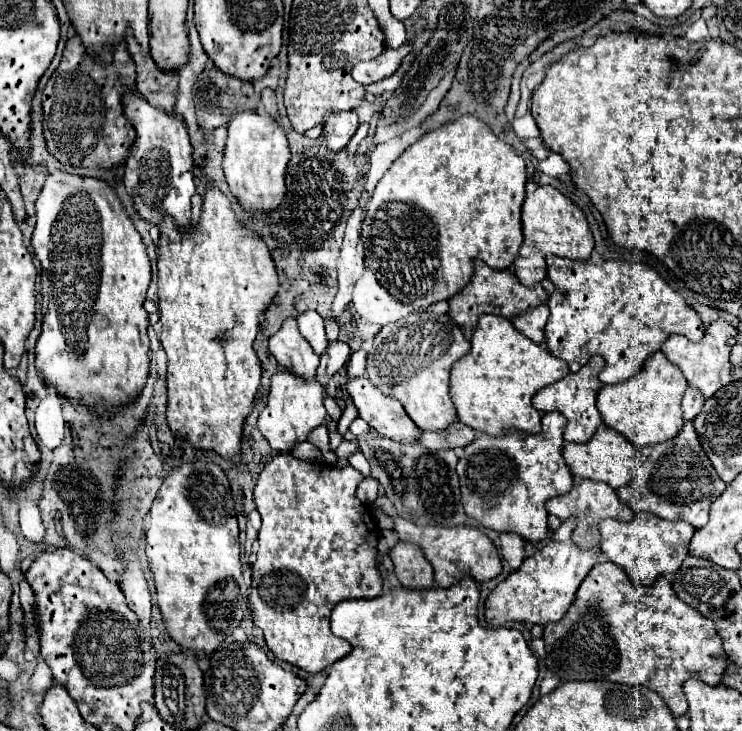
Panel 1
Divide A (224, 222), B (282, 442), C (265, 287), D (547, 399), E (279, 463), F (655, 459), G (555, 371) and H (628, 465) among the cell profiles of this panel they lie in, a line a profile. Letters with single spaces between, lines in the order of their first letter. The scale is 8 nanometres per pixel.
A C
B
D
E
F
G
H

